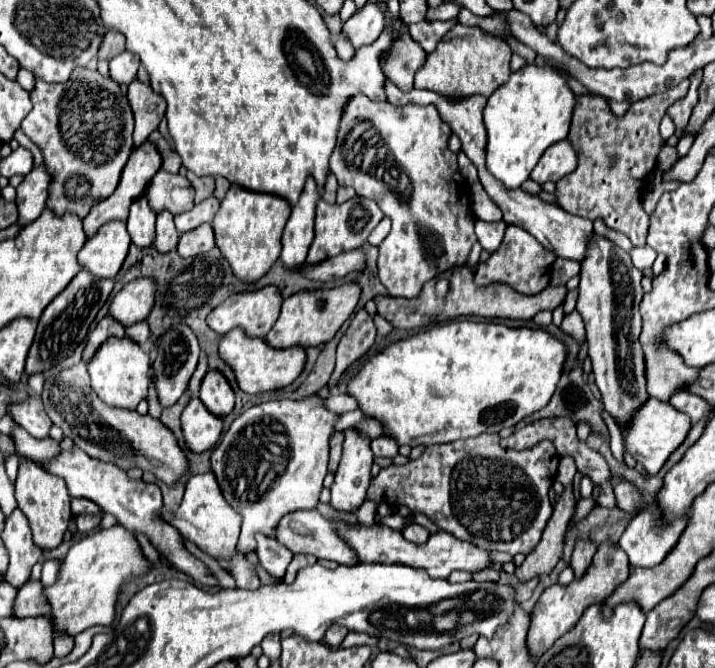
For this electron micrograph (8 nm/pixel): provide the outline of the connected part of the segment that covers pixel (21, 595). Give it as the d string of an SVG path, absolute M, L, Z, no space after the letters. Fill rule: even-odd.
M27 581L25 585L19 587L17 593L17 605L13 615L17 617L39 617L39 615L49 615L51 605L43 593L43 583L41 581Z

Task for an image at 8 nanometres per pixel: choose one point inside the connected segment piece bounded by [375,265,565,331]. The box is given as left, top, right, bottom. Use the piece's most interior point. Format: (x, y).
(464, 298)

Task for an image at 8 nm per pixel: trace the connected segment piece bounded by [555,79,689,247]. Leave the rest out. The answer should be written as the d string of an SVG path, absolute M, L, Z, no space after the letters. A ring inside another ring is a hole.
M683 79L667 93L635 101L621 117L611 111L609 99L595 93L577 95L567 135L569 143L577 151L577 169L557 181L555 195L561 205L569 213L591 221L603 217L609 227L625 233L635 247L643 247L647 243L649 215L641 207L641 189L645 187L645 175L655 167L657 155L665 145L659 135L659 123L667 107L685 97L687 89L689 79Z

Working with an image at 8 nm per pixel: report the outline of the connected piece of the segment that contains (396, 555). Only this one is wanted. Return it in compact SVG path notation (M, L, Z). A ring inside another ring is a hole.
M331 521L331 525L335 527L337 535L357 553L359 561L377 561L377 563L393 563L393 561L401 561L413 567L423 567L429 569L429 573L433 573L433 577L449 577L451 571L455 569L467 569L467 571L477 571L483 569L485 565L489 565L489 555L487 551L483 551L481 547L469 543L469 541L461 541L457 537L453 537L451 533L445 531L437 531L433 535L429 535L429 541L423 545L411 543L407 541L401 531L391 529L387 525L375 523L375 525L349 525L345 521Z

